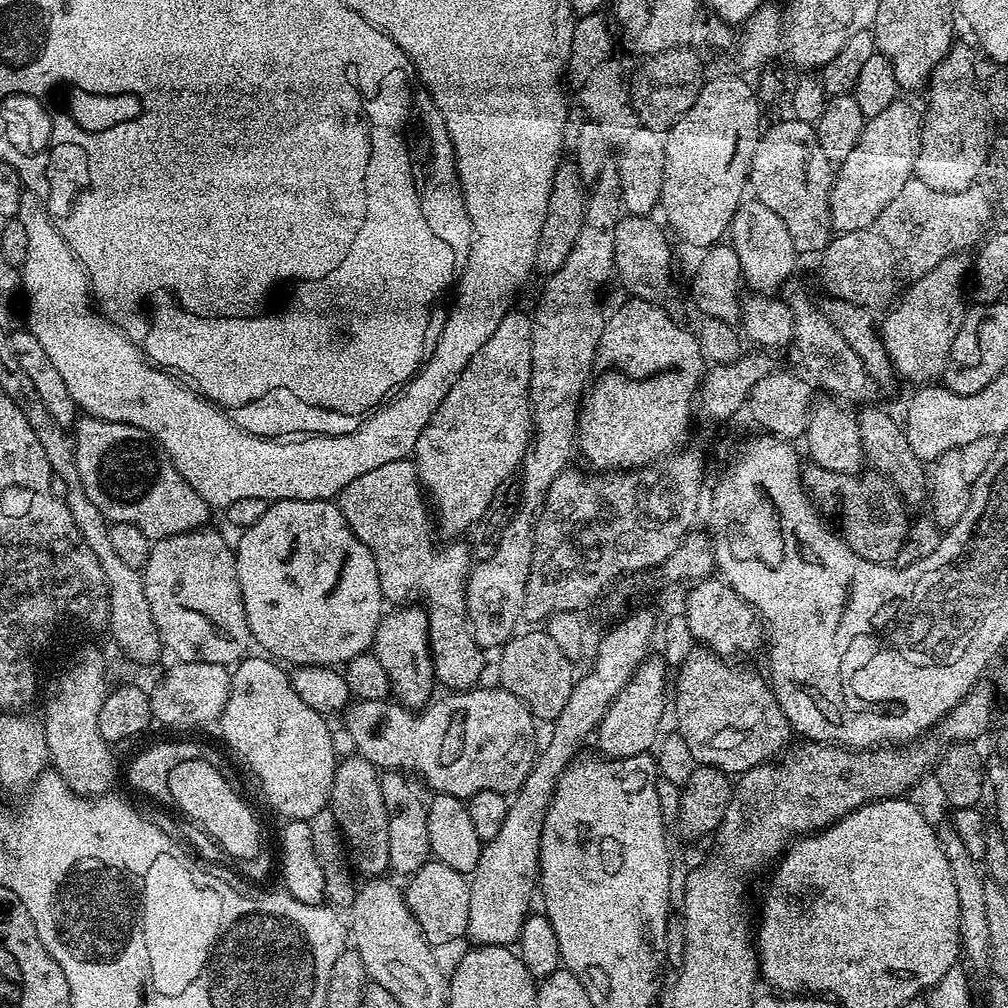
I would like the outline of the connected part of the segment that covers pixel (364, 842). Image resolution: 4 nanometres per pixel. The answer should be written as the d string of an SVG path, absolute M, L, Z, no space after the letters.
M351 755L345 760L343 757L336 765L332 783L330 816L335 827L339 831L341 828L345 838L348 839L346 848L350 853L351 867L359 875L361 872L364 878L380 878L390 868L390 830L388 829L388 811L382 798L381 773L365 756Z

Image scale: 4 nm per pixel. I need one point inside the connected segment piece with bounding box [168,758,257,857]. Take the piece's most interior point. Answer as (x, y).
(197, 787)

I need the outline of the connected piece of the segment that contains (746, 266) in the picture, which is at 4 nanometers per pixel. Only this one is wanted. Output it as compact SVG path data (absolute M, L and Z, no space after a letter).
M752 198L741 203L734 214L730 229L730 245L738 254L741 262L741 277L745 285L752 287L756 294L776 294L793 279L792 271L796 268L798 253L794 242L790 242L790 230L786 230L786 222L770 210L770 206Z

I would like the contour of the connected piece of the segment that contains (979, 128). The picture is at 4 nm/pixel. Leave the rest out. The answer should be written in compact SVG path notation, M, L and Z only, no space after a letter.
M953 43L933 69L927 90L928 109L922 112L915 179L943 192L967 192L990 160L990 115L982 80L980 84L976 77L976 60L966 45Z

